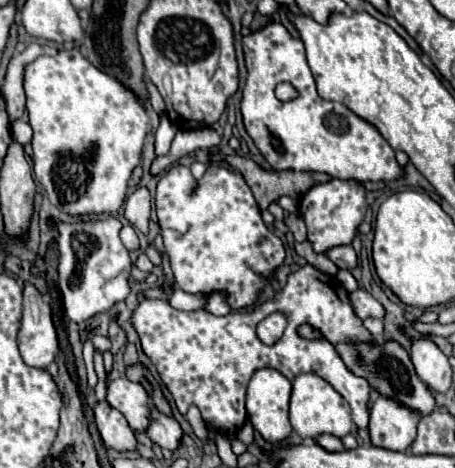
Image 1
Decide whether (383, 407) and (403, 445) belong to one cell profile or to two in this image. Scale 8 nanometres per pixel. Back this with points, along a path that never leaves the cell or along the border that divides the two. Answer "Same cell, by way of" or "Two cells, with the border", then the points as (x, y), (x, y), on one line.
Same cell, by way of (404, 431)

